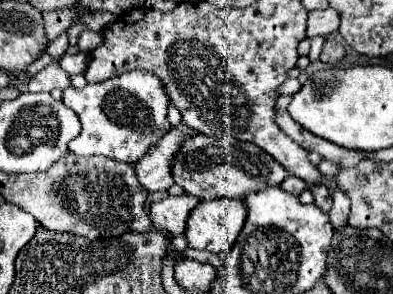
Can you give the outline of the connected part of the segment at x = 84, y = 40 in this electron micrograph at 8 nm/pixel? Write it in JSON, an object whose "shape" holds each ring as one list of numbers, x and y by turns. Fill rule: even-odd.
{"shape":[[85,30,85,32,81,32,77,46,79,46,81,52,91,52,95,46,99,46,99,42,101,42,101,34,99,32]]}

